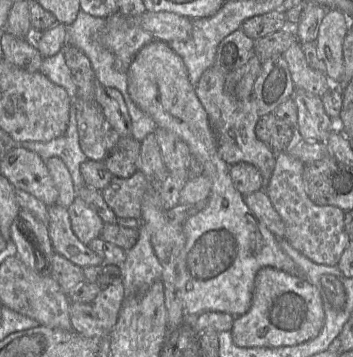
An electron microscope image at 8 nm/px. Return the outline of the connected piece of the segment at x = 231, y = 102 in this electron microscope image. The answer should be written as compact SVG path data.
M216 66L207 69L195 85L195 92L204 107L209 124L216 137L220 157L229 165L245 162L254 165L261 173L263 191L269 182L274 167L276 153L255 132L260 119L255 100L250 97L242 100L228 92L225 87L226 75Z

